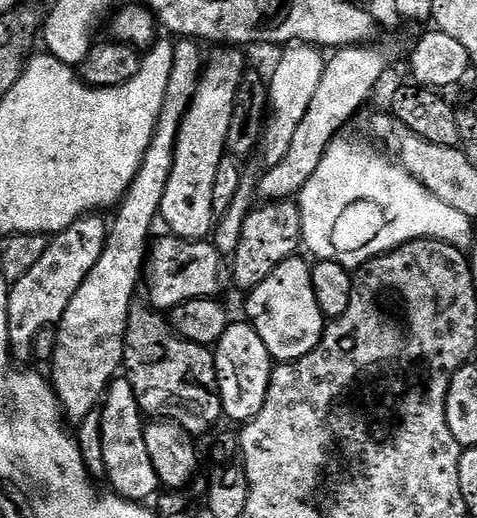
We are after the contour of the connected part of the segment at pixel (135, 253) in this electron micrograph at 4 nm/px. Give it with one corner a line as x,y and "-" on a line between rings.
184,38
176,44
176,53
174,54
174,70
170,70
170,86
166,88
166,98
162,104
162,114
158,120
158,126
156,127
156,134
152,139
152,144
148,147
146,152
146,158
136,177
134,182
128,188
127,194
124,195
123,200
120,201
118,207
115,209
116,221
111,221
110,231
108,233
108,241
106,246
102,250
102,258
98,258
98,262
94,266
94,270
90,270
90,274
82,282
82,286
74,294
74,298
70,300
70,306
66,310
66,314
59,322
56,328
56,349
52,355
50,361
50,367
52,367
52,374
50,373
50,381
54,388
56,389
56,394
60,399
61,406
64,411
65,417
69,421
76,420
75,422
83,422
93,415
92,411
99,409
101,407
102,401
105,399
106,393
108,391
108,385
112,383
113,380
117,379
118,373
121,371
122,365
124,363
124,335
128,329
128,316
132,313
134,307
134,301
132,299
136,296
136,287
141,287
142,284
142,273
146,268
146,257
150,251
150,239
148,240
148,235
152,232
152,227
155,226
156,220
158,224
158,217
160,216
160,207
162,206
162,200
166,194
166,188
170,182
170,174
172,173
172,167
175,164
176,158
176,141
180,138
180,124
184,121
184,116
188,112
188,107
192,105
192,99
196,97
196,93
200,90
200,82
206,71
206,59
200,53
201,45
197,41
191,38

